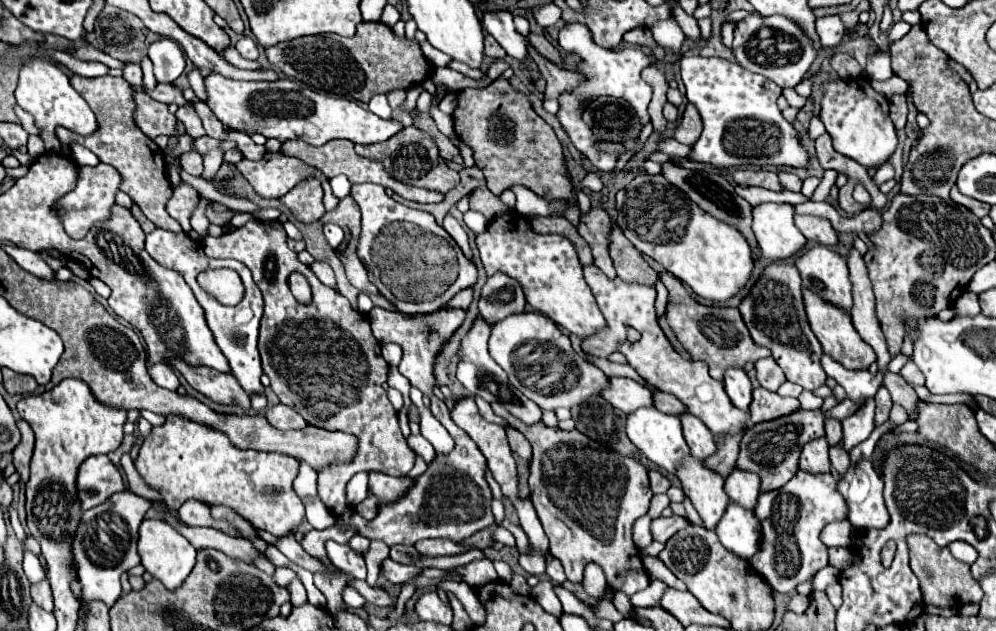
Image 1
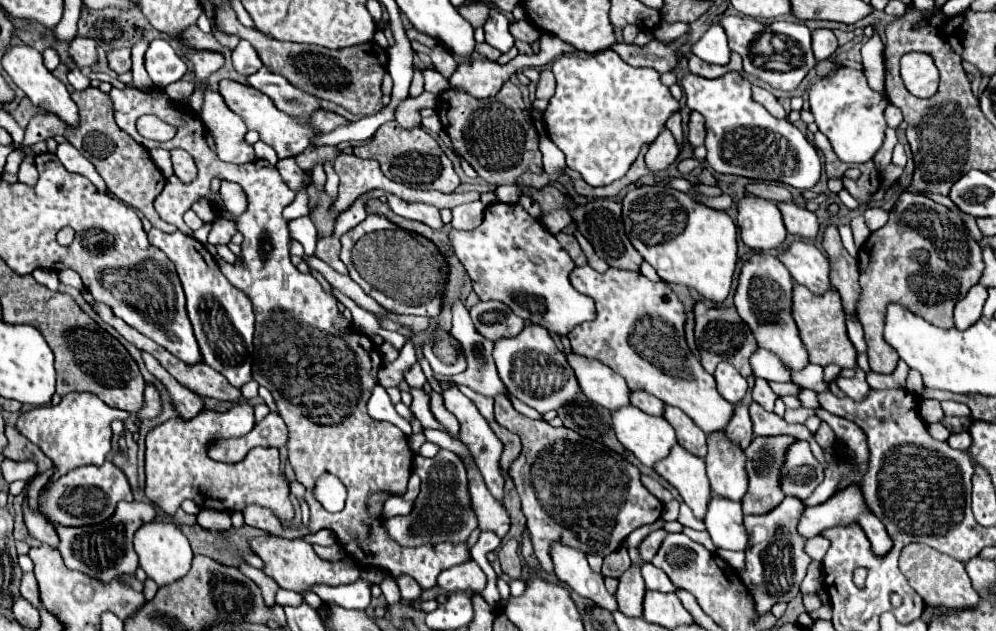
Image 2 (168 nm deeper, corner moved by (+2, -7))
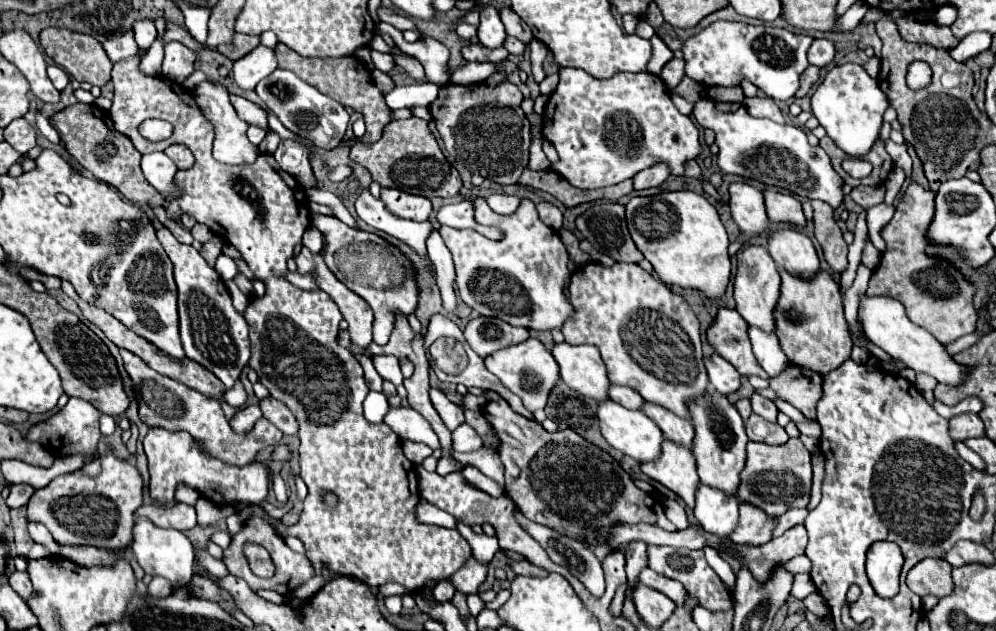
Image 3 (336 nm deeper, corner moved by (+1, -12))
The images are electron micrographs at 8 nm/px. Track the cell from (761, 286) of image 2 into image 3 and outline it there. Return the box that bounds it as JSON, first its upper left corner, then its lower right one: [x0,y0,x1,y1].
[735,246,781,334]

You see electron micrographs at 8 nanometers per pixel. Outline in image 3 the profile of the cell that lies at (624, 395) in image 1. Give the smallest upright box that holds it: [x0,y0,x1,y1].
[551,342,609,402]

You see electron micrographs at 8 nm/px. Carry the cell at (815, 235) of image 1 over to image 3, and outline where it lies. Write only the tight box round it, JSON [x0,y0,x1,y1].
[765,190,807,226]

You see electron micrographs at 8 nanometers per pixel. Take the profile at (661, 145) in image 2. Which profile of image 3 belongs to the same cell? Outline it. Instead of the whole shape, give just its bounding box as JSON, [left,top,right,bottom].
[635,162,669,190]

